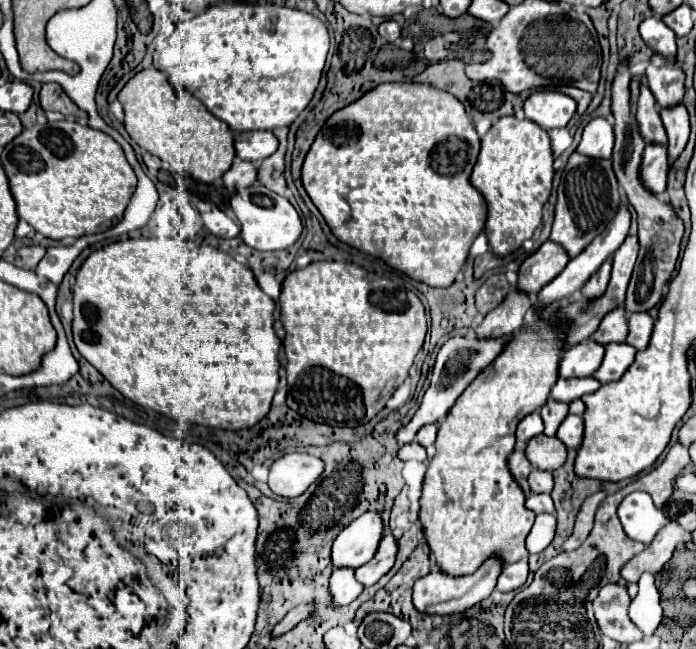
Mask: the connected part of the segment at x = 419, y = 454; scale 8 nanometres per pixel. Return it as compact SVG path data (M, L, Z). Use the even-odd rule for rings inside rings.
M408 443L408 445L404 445L402 449L400 449L400 453L398 453L398 457L402 459L402 461L408 461L408 459L418 459L418 461L426 461L426 449L420 445L420 443Z

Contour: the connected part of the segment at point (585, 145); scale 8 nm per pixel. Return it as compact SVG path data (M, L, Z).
M604 117L592 119L582 131L582 141L578 145L578 151L588 157L610 157L612 147L614 147L612 125Z

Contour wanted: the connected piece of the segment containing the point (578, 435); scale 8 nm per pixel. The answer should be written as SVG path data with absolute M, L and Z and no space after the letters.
M568 415L562 421L562 425L560 425L556 435L560 437L560 441L564 441L564 445L568 449L578 449L580 443L582 443L582 435L584 435L584 421L582 421L582 417Z

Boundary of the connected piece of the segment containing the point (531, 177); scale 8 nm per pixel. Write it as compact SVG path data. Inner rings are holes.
M502 117L482 137L482 149L470 181L488 203L488 221L484 231L496 257L514 253L538 229L542 207L552 189L552 161L554 157L548 133L528 119L518 121L514 117Z

